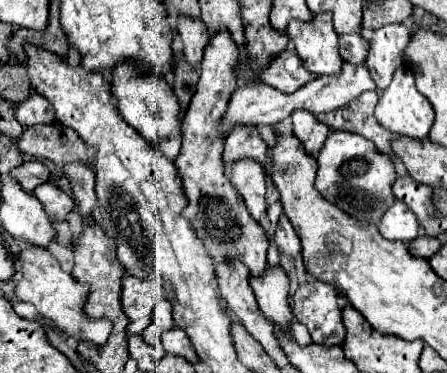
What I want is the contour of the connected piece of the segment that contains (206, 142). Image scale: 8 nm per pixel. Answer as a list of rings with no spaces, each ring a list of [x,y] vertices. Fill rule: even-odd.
[[[178,18],[176,28],[184,42],[184,56],[188,66],[196,70],[202,62],[196,94],[186,110],[186,116],[182,118],[182,150],[174,160],[182,176],[184,194],[188,198],[184,216],[192,224],[198,238],[204,240],[204,246],[208,248],[208,254],[216,264],[244,262],[250,270],[250,276],[262,276],[262,272],[266,272],[266,266],[268,266],[266,264],[268,238],[262,226],[250,216],[242,196],[238,196],[236,188],[226,176],[224,162],[222,162],[224,140],[218,134],[218,122],[226,110],[230,92],[234,92],[236,88],[236,76],[232,70],[240,60],[238,46],[234,44],[234,40],[230,40],[230,34],[224,28],[218,34],[210,36],[208,28],[200,20]]]

